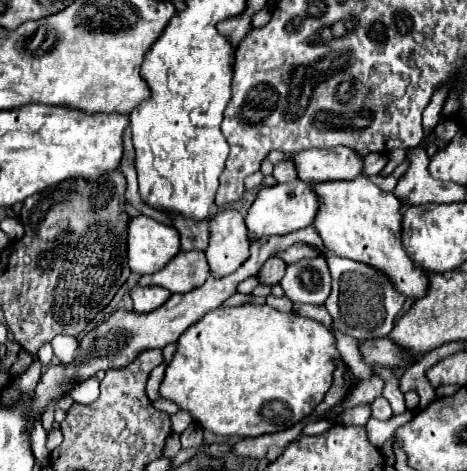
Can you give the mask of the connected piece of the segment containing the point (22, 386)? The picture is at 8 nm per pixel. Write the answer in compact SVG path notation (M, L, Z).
M34 360L30 364L30 368L18 376L18 390L24 394L28 394L28 392L32 394L32 390L36 388L36 382L40 380L40 374L42 374L42 364L40 364L40 360Z

